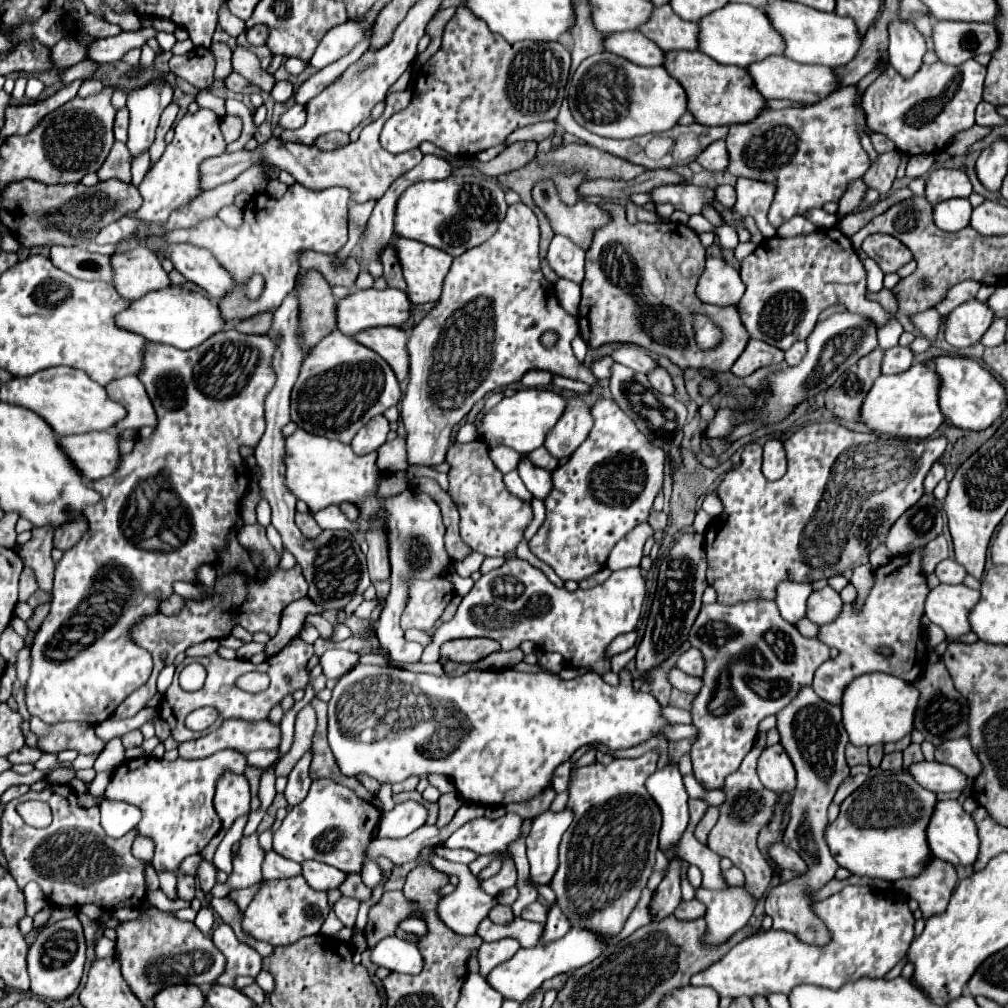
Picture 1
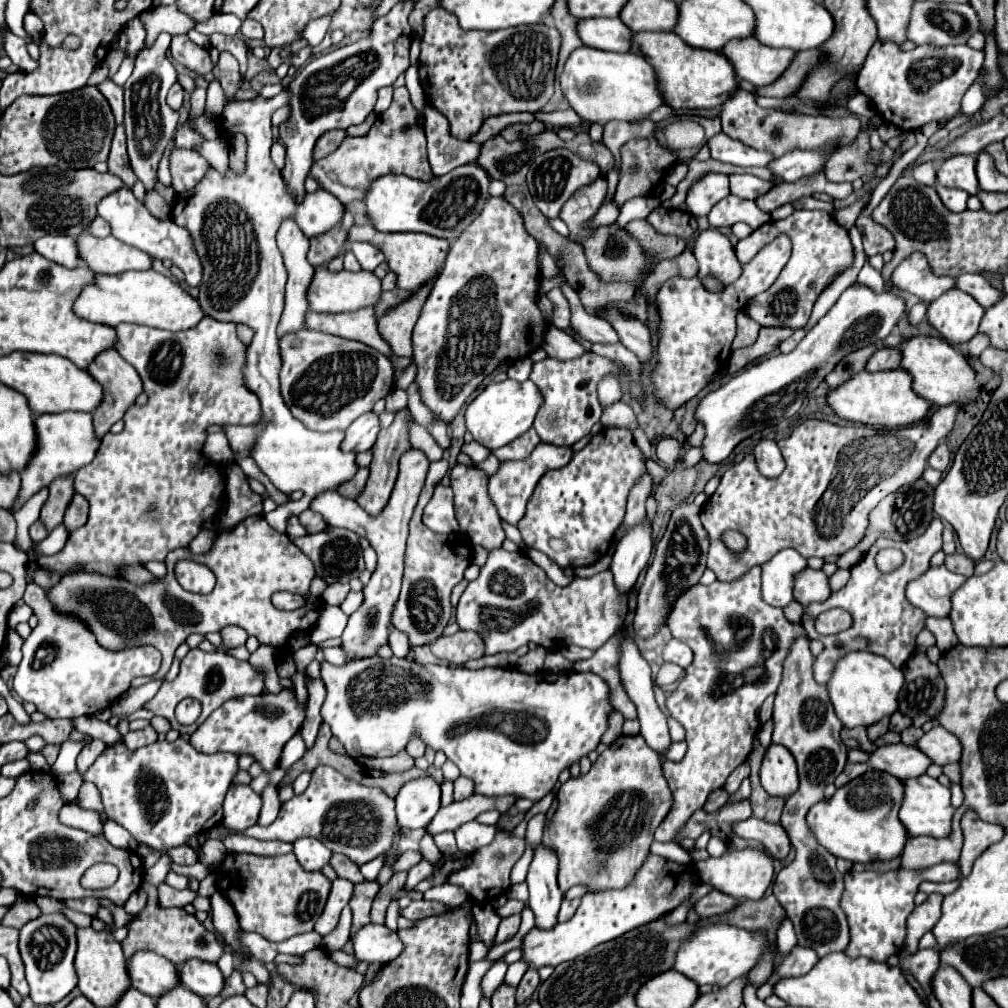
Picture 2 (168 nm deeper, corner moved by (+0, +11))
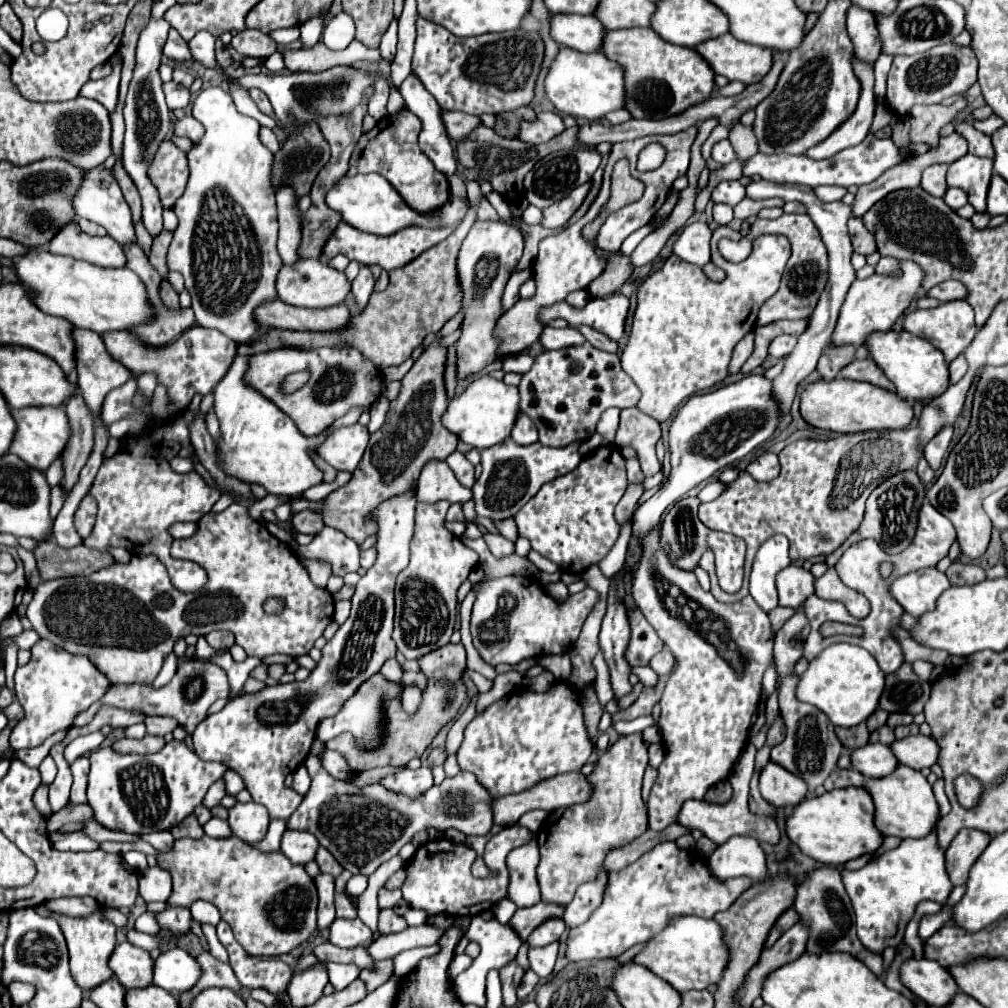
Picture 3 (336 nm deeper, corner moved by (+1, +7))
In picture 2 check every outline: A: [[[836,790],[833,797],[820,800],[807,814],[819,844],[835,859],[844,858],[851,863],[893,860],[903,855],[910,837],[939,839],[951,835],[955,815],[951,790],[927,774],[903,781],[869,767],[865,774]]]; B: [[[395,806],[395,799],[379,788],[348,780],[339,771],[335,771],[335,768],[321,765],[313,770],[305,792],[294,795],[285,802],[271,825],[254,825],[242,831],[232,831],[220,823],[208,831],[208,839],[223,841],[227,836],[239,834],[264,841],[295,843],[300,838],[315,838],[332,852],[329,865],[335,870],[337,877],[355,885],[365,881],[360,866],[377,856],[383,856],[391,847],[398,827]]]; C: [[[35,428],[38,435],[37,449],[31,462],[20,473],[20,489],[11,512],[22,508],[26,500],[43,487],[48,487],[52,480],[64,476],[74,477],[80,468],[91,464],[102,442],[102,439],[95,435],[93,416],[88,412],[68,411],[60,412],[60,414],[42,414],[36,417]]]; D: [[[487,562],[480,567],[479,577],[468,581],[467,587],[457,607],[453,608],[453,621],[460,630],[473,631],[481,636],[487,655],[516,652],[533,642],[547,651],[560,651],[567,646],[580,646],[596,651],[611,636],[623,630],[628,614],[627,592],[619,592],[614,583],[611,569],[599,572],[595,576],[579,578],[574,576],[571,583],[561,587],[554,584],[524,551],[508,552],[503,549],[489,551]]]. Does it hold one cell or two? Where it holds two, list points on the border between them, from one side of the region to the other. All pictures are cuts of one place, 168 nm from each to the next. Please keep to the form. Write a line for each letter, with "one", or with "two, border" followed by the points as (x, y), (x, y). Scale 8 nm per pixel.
A: two, border (904, 781), (903, 799), (898, 809), (898, 820), (906, 829), (909, 837)
B: two, border (332, 853), (342, 853), (359, 866)
C: one
D: one

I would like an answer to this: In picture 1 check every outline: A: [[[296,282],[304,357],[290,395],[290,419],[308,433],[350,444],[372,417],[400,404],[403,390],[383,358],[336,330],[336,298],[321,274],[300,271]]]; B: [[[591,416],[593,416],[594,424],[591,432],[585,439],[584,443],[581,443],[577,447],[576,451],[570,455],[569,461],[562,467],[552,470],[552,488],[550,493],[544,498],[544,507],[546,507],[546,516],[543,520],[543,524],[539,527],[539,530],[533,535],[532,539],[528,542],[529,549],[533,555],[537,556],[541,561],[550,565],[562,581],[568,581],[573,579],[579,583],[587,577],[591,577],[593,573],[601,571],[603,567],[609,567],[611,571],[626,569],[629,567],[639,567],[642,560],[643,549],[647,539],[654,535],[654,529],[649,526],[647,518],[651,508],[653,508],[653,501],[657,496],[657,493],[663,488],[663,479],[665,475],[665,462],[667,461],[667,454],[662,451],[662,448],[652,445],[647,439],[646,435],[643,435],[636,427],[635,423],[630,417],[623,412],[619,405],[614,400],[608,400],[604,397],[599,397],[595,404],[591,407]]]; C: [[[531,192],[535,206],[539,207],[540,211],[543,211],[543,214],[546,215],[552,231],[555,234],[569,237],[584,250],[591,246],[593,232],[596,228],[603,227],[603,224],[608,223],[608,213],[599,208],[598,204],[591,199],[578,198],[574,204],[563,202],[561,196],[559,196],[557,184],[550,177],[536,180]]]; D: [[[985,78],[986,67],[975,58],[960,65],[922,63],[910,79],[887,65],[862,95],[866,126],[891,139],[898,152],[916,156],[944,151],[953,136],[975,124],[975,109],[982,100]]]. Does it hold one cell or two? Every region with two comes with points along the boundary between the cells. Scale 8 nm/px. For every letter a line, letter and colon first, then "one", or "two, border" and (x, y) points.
A: two, border (336, 330), (329, 332), (304, 352)
B: two, border (646, 521), (635, 524), (612, 547), (608, 552), (606, 564)
C: one
D: one

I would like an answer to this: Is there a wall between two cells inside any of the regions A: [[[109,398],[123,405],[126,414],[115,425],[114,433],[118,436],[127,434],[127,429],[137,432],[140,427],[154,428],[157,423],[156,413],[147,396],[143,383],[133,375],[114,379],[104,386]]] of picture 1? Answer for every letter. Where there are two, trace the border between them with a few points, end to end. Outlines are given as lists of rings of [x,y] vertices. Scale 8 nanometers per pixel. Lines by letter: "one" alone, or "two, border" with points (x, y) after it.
A: one

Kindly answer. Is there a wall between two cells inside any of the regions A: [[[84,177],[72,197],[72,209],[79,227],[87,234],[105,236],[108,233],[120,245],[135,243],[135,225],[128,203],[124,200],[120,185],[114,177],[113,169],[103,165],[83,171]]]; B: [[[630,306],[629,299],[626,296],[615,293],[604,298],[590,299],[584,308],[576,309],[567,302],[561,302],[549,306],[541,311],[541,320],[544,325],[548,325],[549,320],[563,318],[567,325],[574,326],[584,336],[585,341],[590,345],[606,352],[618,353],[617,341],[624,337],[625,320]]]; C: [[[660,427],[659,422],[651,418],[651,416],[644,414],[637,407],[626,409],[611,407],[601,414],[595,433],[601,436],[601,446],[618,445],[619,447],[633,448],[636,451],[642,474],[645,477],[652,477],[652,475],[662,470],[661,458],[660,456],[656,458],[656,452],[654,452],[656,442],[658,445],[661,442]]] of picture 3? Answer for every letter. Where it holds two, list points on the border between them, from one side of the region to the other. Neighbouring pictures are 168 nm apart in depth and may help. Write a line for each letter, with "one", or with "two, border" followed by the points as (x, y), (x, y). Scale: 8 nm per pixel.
A: two, border (78, 220), (80, 218), (90, 219), (101, 225), (107, 232)
B: two, border (574, 326), (583, 323), (586, 326), (594, 327), (616, 341)
C: two, border (621, 409), (614, 436), (615, 444)

